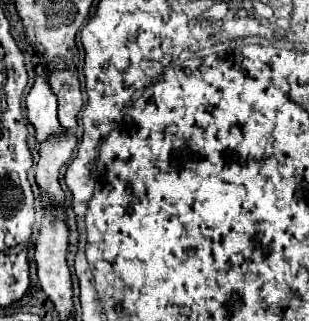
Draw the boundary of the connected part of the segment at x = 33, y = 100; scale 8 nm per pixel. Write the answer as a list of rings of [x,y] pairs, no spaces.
[[[41,75],[35,77],[35,83],[25,103],[27,103],[27,119],[35,127],[35,137],[39,143],[51,133],[61,129],[57,121],[57,97],[51,91],[47,77],[41,77]]]

